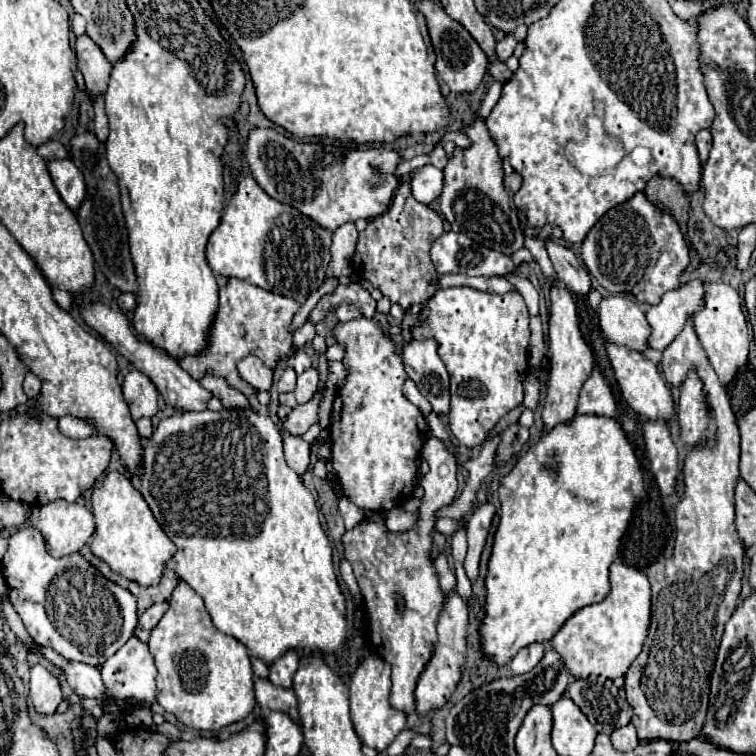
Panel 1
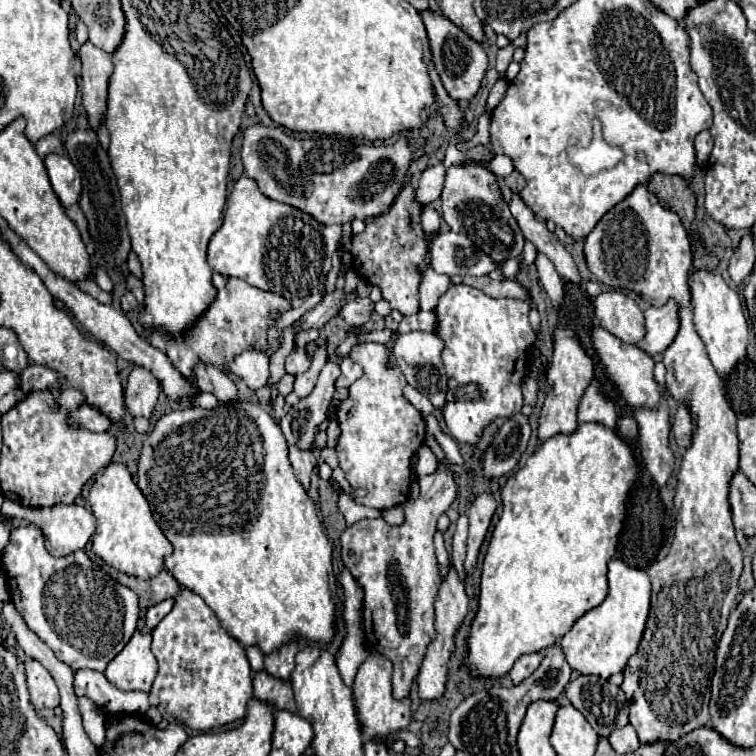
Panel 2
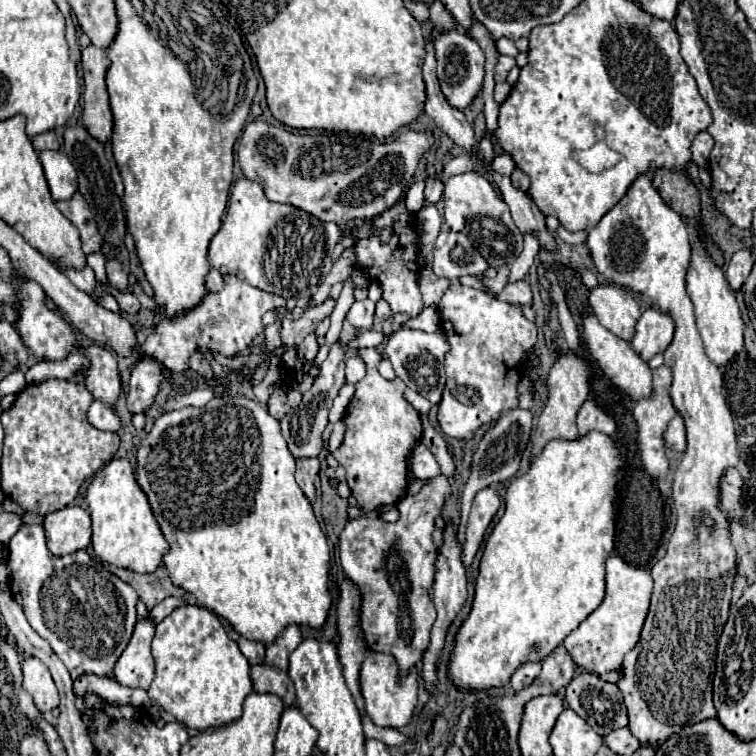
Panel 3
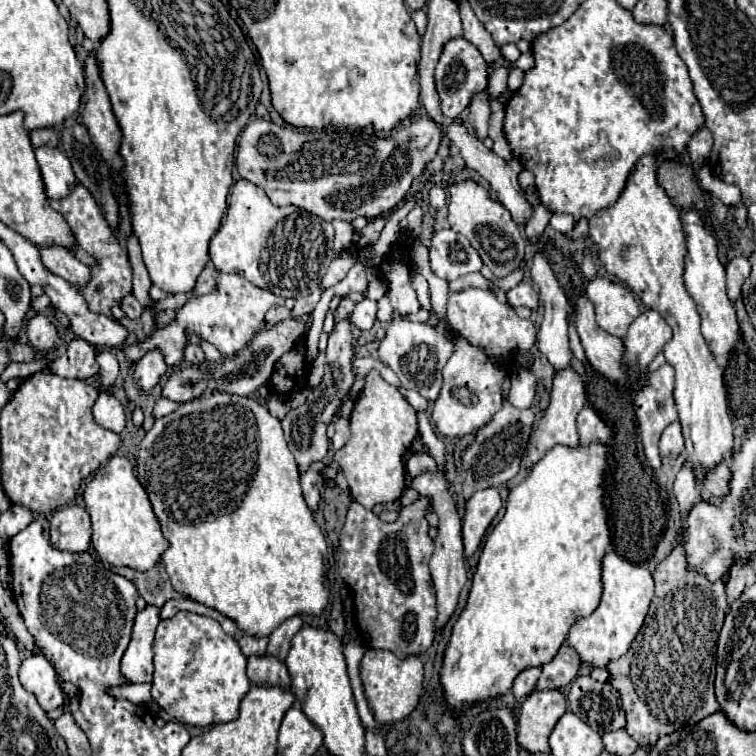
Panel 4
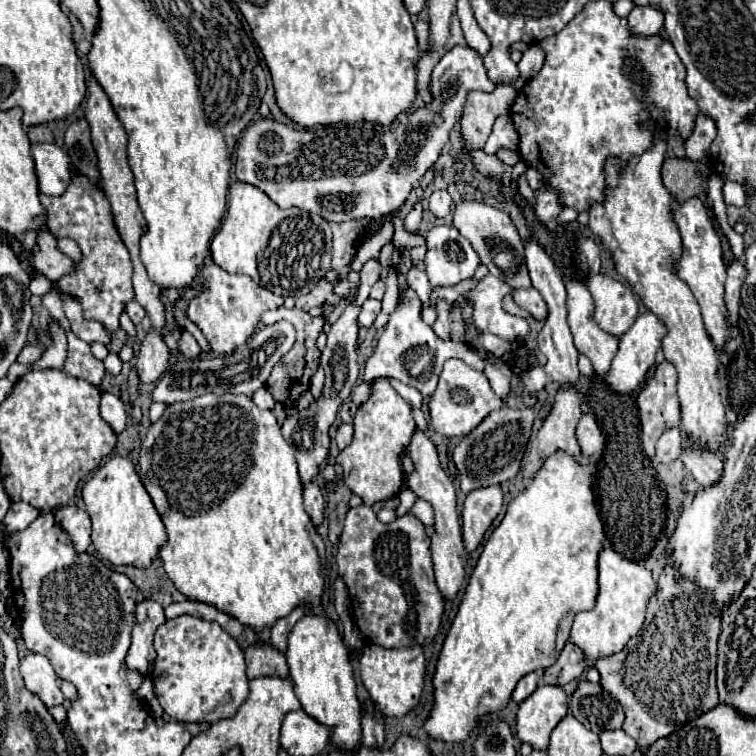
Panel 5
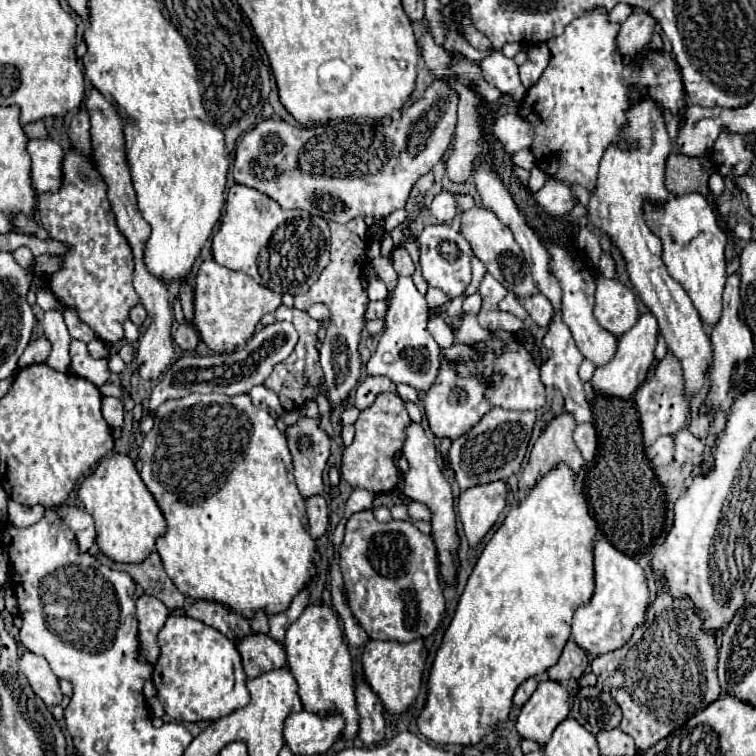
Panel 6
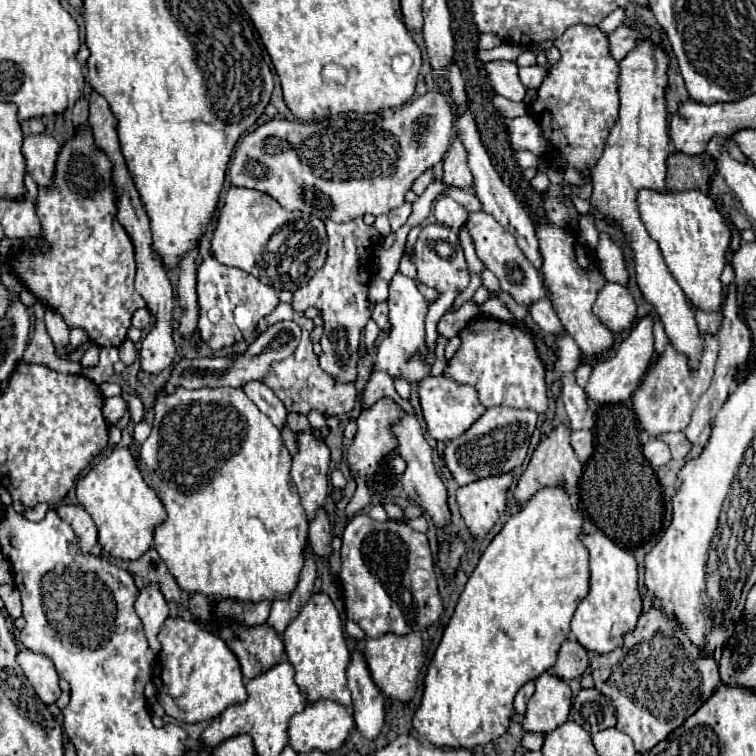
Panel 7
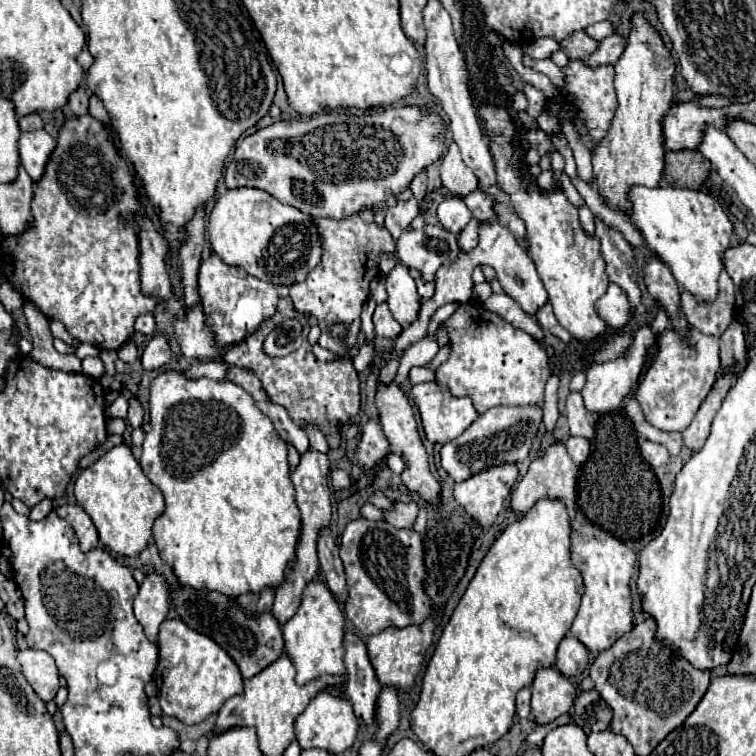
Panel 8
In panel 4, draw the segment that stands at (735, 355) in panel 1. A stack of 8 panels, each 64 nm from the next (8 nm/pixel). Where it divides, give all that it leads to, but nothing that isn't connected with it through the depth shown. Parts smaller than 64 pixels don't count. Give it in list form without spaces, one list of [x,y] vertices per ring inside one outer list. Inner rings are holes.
[[[696,210],[684,212],[682,224],[686,232],[686,244],[688,244],[686,272],[684,272],[686,290],[698,306],[698,314],[702,318],[702,334],[704,334],[704,340],[708,342],[712,356],[716,358],[728,356],[732,348],[736,346],[736,342],[740,340],[740,324],[736,320],[736,308],[730,302],[730,298],[726,296],[726,272],[716,254],[716,238],[704,228],[700,212]]]

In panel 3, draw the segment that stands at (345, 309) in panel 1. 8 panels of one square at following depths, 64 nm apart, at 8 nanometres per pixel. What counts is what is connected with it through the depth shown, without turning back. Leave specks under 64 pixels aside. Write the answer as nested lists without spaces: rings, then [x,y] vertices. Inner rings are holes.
[[[354,300],[354,304],[350,306],[346,320],[358,328],[358,330],[366,330],[372,328],[372,318],[374,318],[374,302],[372,300]]]

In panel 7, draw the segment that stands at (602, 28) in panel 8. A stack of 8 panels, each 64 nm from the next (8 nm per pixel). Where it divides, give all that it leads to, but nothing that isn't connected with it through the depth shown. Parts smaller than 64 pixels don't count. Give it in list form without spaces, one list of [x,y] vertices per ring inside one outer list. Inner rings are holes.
[[[616,8],[614,12],[610,12],[602,22],[600,22],[600,28],[604,28],[604,32],[614,32],[620,24],[624,22],[624,8]]]

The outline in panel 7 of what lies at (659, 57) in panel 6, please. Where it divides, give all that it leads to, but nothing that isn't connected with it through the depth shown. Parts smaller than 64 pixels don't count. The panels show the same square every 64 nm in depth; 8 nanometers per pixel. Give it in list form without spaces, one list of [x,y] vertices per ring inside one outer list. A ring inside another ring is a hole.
[[[596,24],[570,26],[554,40],[554,46],[560,50],[562,58],[548,70],[544,82],[536,90],[536,100],[528,106],[528,114],[538,122],[542,138],[550,144],[550,150],[542,154],[548,166],[562,172],[572,168],[586,182],[604,152],[608,132],[618,120],[620,68],[610,56],[608,34]]]

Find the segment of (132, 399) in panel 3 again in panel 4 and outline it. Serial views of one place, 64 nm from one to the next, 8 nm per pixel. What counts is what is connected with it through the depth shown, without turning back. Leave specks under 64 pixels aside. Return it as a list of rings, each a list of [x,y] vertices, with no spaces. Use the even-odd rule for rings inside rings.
[[[152,350],[134,364],[134,384],[138,384],[140,390],[148,394],[154,390],[154,386],[160,382],[166,370],[168,366],[164,364],[164,358],[160,356],[160,352]]]

